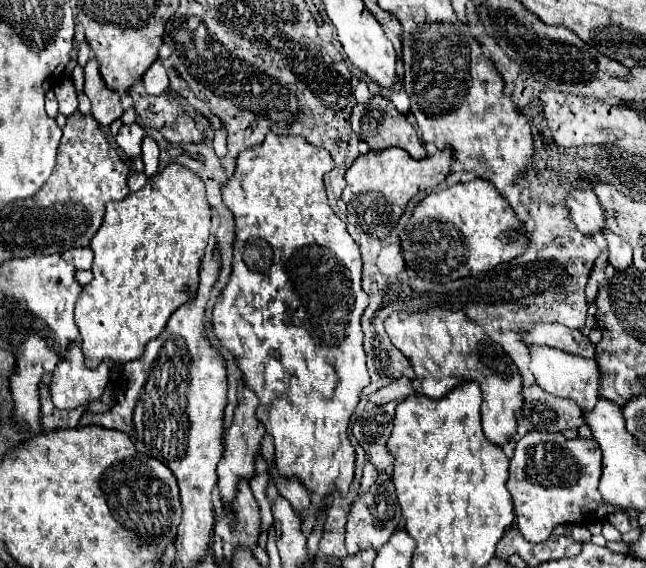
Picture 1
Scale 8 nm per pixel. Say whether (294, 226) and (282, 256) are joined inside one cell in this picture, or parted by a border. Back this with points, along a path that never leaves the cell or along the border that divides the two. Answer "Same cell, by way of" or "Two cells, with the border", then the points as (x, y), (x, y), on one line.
Same cell, by way of (289, 243)

